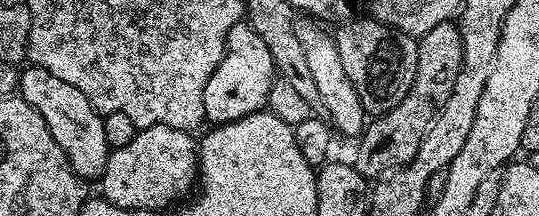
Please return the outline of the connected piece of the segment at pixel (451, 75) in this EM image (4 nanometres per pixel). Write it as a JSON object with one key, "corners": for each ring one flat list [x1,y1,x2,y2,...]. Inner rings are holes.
{"corners":[[456,23,440,24,435,26,435,30,427,30,427,34,419,37,415,82,411,82,407,98,403,98,399,106,374,115,359,137,361,145,357,148,355,167,361,176,381,178,413,161,434,118,447,102,447,98,451,98,451,90,455,86,462,60,463,38]]}

